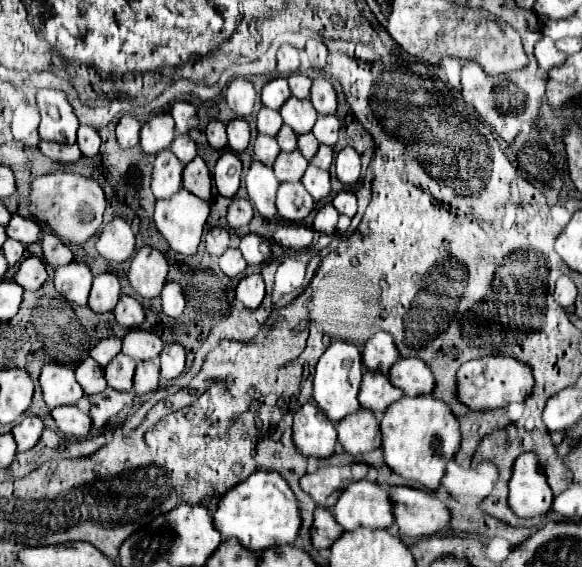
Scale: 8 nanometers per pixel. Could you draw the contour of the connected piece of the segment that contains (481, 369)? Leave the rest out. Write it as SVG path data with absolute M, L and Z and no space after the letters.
M486 356L470 360L462 364L456 372L456 398L474 412L496 410L512 402L522 402L524 398L530 396L532 386L534 386L532 370L524 362L508 356Z

